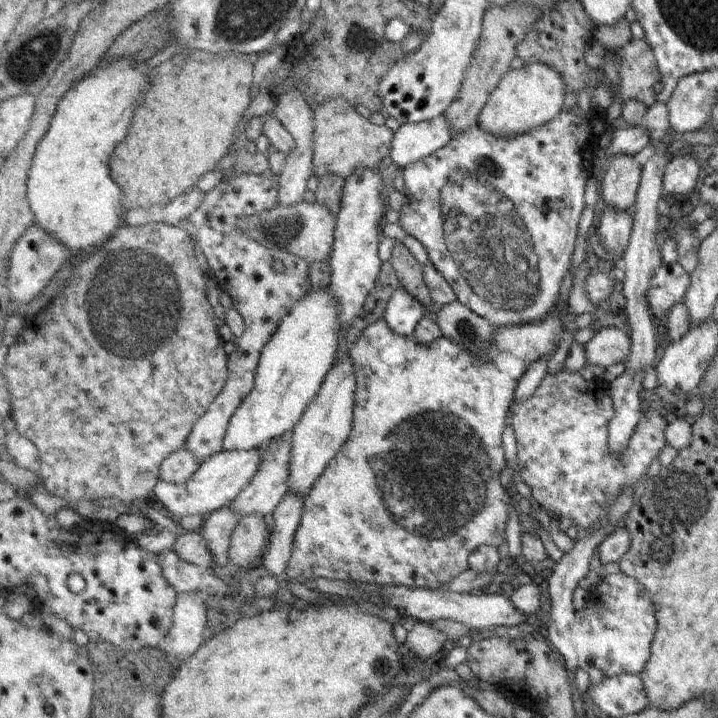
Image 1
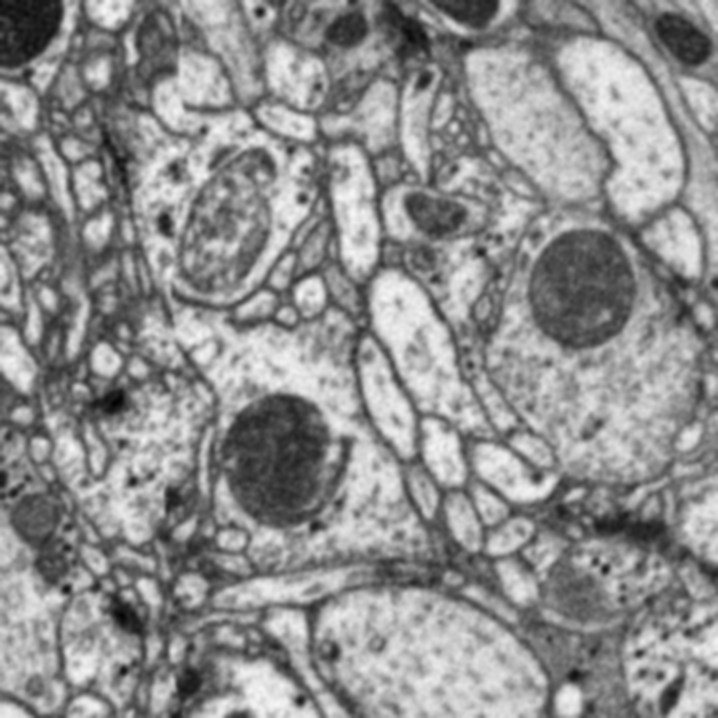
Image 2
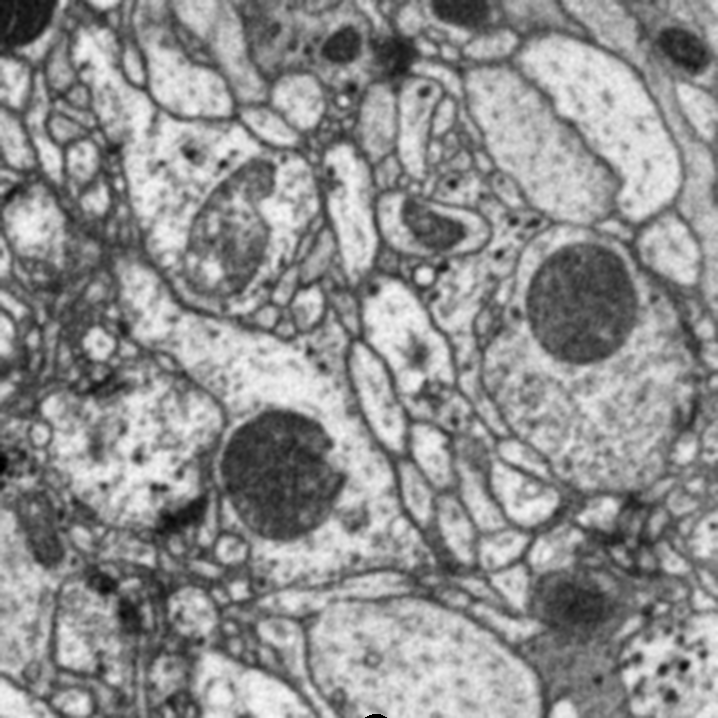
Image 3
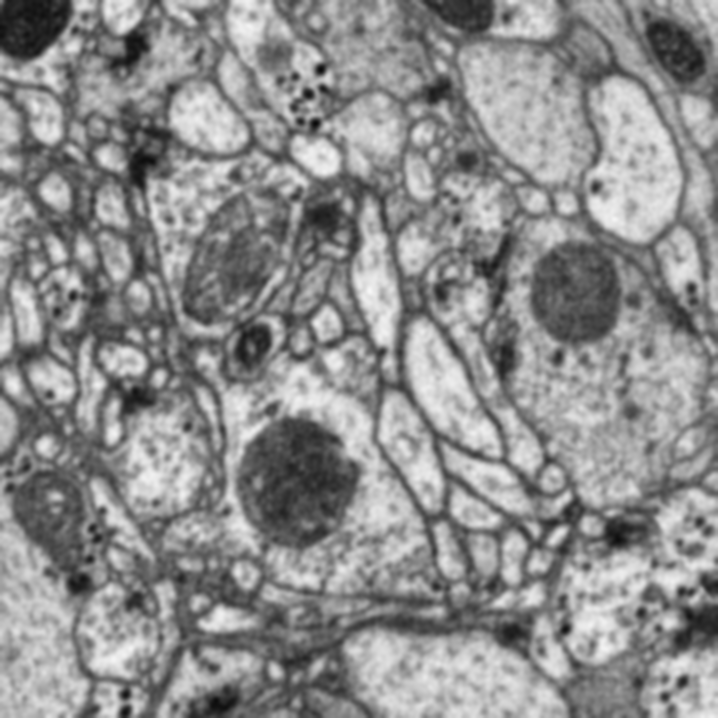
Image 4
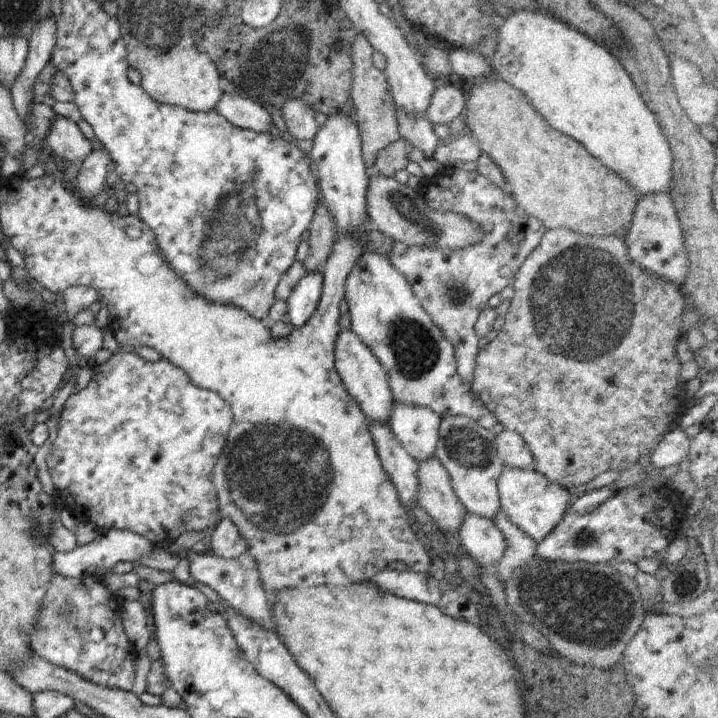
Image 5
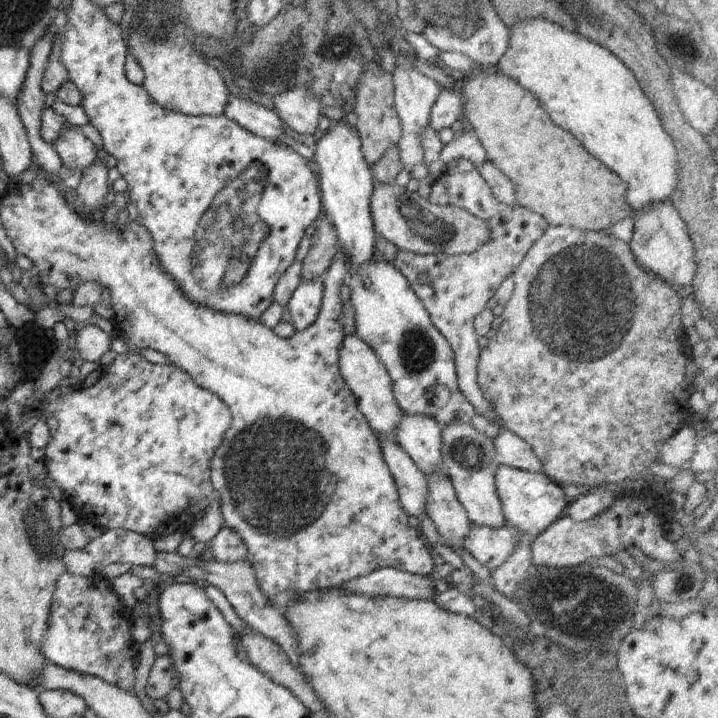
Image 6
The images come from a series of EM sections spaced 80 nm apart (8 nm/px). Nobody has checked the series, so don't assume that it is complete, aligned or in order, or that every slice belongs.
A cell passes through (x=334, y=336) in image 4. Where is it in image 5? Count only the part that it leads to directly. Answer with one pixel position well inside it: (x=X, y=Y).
(x=302, y=305)

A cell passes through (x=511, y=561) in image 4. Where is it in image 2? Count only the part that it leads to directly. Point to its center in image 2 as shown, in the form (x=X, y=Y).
(x=492, y=511)

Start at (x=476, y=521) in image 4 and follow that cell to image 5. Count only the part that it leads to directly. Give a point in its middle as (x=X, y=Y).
(x=417, y=429)

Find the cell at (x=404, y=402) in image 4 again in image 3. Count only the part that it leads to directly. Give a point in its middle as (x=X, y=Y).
(x=388, y=420)

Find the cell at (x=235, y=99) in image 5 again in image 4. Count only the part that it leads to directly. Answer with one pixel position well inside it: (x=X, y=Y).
(x=317, y=156)

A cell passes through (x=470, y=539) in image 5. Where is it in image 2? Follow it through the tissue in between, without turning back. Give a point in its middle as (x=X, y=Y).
(x=518, y=531)

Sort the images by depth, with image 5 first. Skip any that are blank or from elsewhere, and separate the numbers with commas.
5, 6, 3, 2, 1, 4

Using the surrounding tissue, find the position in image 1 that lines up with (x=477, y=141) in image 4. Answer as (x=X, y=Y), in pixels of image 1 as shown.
(x=231, y=151)

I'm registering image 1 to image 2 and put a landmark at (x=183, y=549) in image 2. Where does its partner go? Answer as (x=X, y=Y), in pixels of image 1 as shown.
(x=533, y=563)

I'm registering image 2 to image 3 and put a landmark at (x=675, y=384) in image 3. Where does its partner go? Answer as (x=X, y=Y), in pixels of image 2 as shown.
(x=674, y=370)

